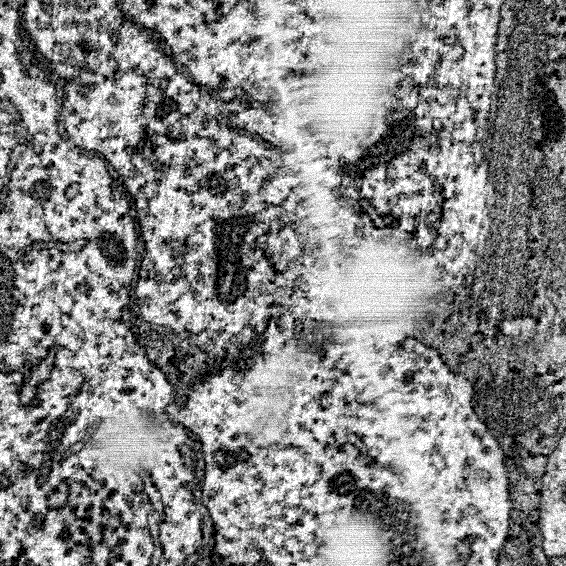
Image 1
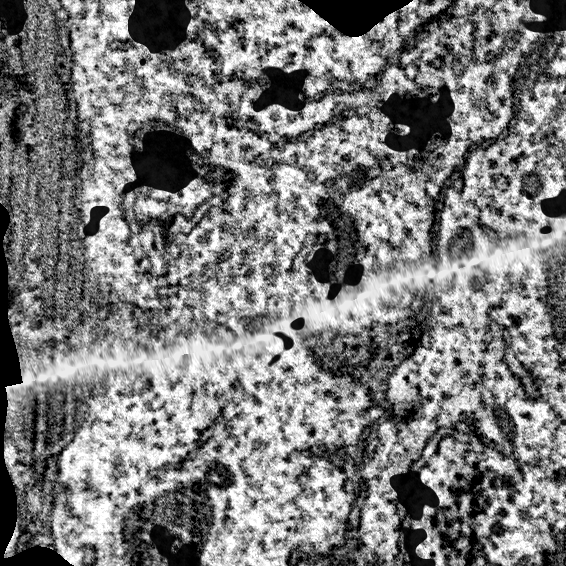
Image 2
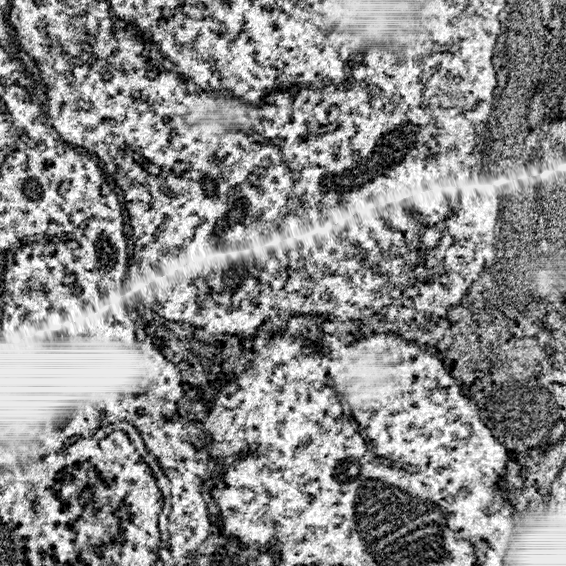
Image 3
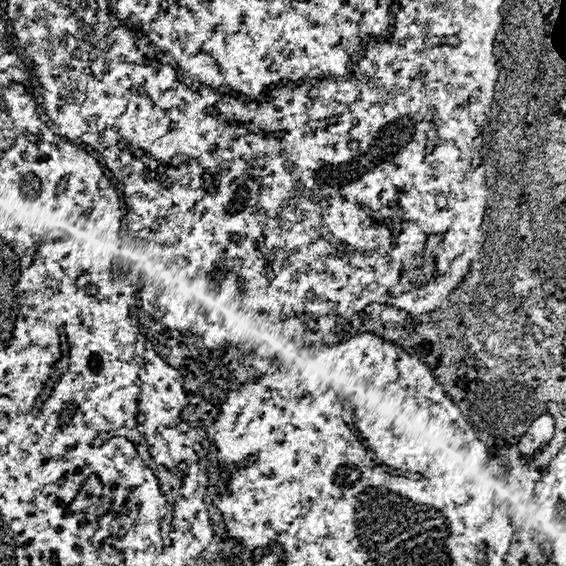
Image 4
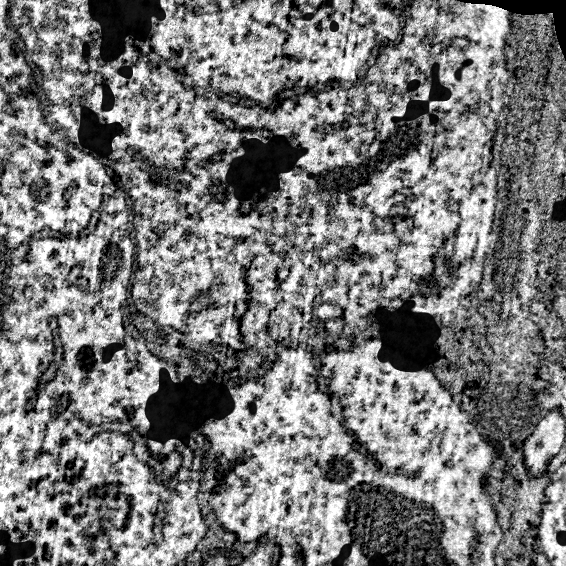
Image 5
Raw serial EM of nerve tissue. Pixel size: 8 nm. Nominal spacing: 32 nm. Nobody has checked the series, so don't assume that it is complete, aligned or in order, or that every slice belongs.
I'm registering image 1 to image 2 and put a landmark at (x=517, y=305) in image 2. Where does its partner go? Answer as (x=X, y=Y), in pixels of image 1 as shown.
(x=44, y=312)

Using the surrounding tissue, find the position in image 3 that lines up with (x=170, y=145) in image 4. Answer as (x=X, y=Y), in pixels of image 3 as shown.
(x=171, y=151)

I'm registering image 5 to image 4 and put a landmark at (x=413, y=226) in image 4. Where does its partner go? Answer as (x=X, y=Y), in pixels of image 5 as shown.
(x=421, y=230)

